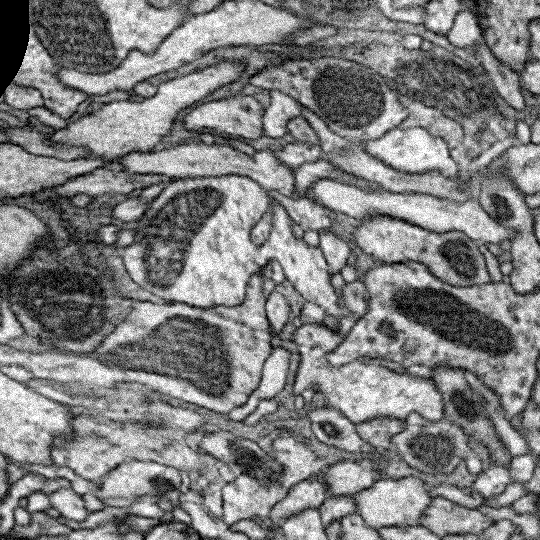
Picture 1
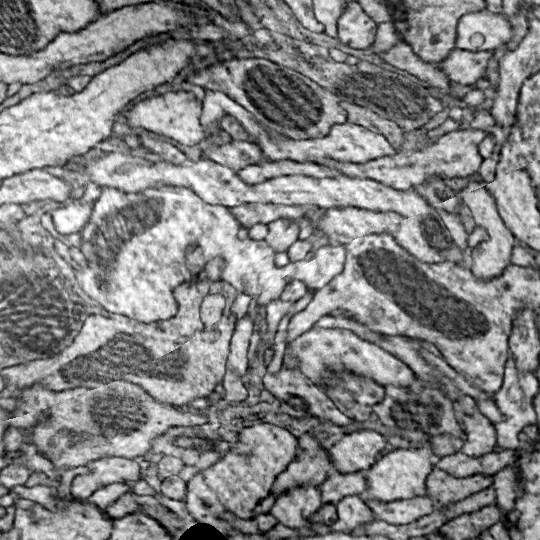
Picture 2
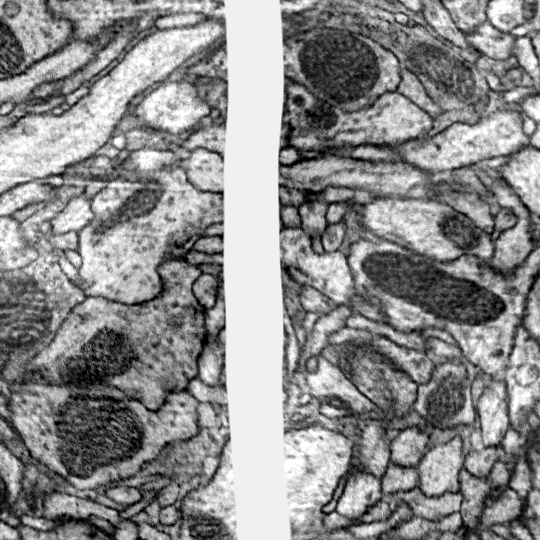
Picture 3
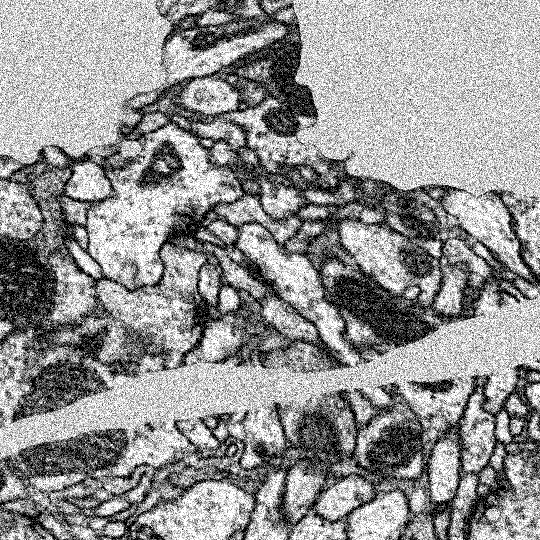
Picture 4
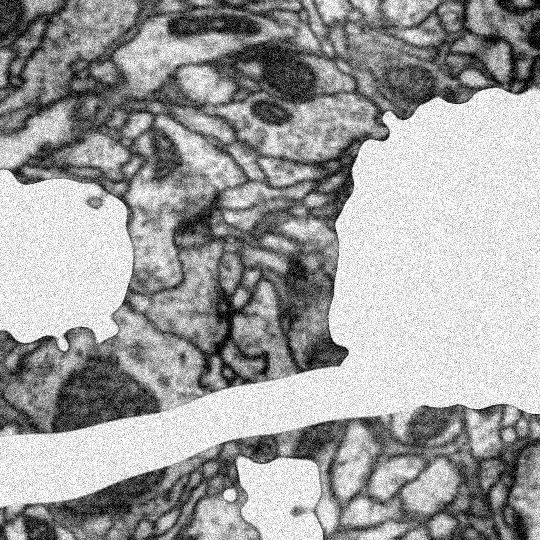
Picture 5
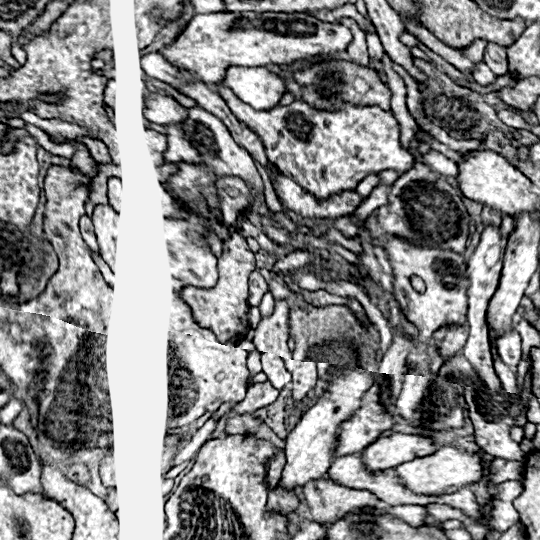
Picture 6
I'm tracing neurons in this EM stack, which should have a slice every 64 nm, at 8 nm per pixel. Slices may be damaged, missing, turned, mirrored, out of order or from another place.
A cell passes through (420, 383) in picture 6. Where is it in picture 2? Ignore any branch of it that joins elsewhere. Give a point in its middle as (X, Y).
(413, 415)

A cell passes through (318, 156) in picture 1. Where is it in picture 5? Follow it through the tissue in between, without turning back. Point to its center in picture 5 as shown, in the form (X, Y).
(205, 124)

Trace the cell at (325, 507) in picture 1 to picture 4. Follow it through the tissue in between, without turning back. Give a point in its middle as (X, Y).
(310, 529)

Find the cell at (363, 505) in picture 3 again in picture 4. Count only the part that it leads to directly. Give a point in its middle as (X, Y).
(266, 537)

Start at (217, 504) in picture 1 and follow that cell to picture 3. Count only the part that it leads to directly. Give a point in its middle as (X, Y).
(169, 516)

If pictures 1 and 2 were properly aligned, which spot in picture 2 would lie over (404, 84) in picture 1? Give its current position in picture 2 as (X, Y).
(335, 90)

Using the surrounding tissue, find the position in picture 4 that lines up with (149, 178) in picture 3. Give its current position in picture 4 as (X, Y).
(163, 155)

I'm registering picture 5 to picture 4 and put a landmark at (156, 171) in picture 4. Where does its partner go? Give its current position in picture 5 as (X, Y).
(159, 174)

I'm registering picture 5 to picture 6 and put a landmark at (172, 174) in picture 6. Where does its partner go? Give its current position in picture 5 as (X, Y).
(134, 187)

